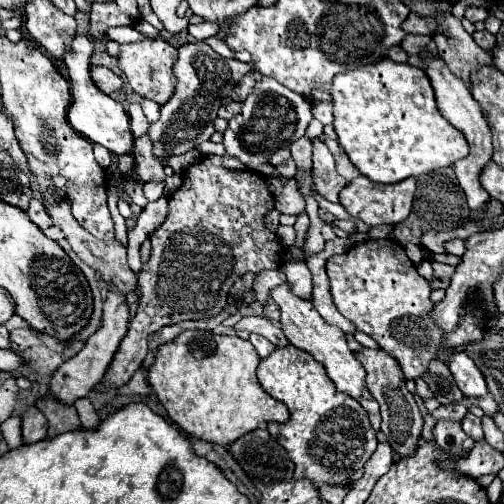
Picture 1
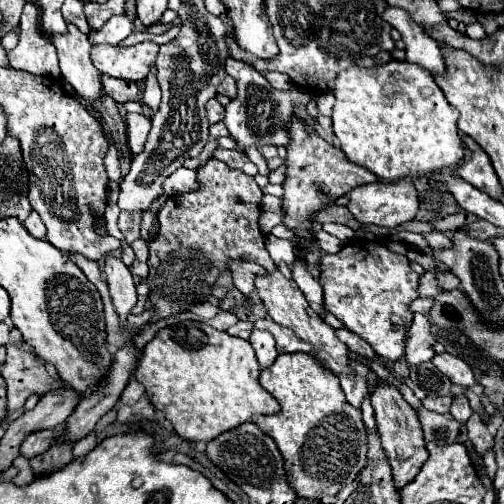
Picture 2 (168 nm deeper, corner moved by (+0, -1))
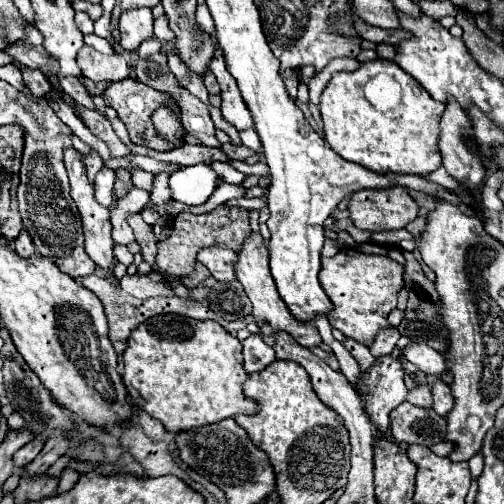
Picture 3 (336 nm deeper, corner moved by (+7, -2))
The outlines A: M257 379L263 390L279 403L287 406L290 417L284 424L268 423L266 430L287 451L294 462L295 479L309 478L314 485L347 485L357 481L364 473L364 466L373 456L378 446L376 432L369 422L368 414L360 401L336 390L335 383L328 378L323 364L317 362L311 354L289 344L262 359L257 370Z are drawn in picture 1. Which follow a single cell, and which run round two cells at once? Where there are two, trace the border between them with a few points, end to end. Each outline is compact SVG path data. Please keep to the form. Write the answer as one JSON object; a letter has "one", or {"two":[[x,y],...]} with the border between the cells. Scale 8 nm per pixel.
{"A":"one"}

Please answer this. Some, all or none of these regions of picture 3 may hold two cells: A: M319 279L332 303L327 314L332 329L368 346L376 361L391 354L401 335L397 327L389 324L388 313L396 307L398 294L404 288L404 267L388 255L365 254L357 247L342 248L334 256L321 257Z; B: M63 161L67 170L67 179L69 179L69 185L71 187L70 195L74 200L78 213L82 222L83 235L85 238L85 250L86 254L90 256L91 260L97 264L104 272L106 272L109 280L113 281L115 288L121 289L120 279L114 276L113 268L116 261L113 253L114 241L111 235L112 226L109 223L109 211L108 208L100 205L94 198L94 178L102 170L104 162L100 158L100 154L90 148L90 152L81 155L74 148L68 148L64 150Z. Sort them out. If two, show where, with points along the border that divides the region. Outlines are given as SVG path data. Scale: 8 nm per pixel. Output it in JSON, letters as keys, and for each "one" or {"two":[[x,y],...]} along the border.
{"A":{"two":[[391,328],[382,330],[375,337],[370,347]]},"B":{"two":[[82,155],[81,161],[85,168],[86,177],[92,183]]}}

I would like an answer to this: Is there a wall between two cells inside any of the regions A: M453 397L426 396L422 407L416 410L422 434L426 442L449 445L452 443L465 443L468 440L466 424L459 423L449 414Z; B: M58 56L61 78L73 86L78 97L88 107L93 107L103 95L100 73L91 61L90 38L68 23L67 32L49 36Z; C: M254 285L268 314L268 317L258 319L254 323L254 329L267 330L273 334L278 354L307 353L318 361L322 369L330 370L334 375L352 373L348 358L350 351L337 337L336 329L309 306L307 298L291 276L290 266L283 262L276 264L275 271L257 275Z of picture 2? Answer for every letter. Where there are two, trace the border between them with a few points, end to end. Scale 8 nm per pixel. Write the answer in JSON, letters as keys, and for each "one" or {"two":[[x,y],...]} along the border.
{"A":{"two":[[422,407],[435,410],[448,413]]},"B":"one","C":{"two":[[268,317],[279,324],[287,326],[305,340],[330,369]]}}

